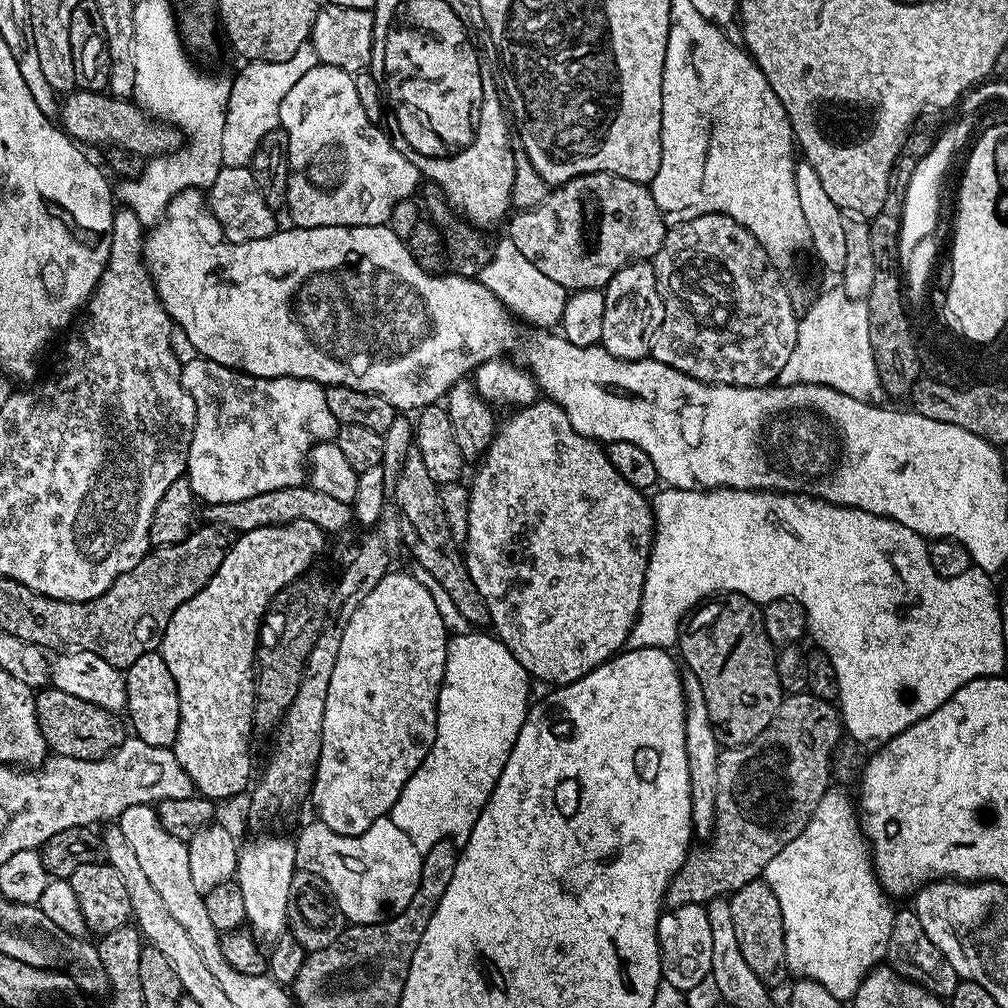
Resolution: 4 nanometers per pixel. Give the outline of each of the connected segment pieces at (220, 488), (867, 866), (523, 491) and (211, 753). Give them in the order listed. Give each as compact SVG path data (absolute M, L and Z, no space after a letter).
M192 358L183 365L180 370L180 381L185 390L194 398L196 407L196 425L194 434L190 442L188 451L188 466L186 477L189 486L197 501L205 505L210 504L229 504L230 502L242 502L246 498L254 498L254 494L266 494L270 490L282 490L283 488L293 488L299 484L304 484L306 480L306 461L309 459L309 452L313 445L324 441L331 441L336 435L337 423L334 414L330 414L330 406L326 406L325 385L314 382L313 380L303 380L302 378L262 378L261 376L251 376L248 372L239 372L237 368L227 368L213 360L203 358Z
M824 792L806 830L770 858L762 879L782 906L789 973L813 980L838 1001L851 1001L868 973L887 957L894 917L893 901L872 866L853 797Z
M547 398L521 407L508 421L501 423L496 429L492 444L484 453L476 472L470 481L469 492L469 533L462 545L466 570L470 578L474 578L474 586L478 586L478 594L486 602L486 610L492 619L491 627L495 635L512 651L514 658L522 662L533 681L545 680L548 686L573 684L599 664L605 664L625 647L630 630L634 626L636 616L640 612L642 590L646 582L646 566L652 553L652 541L656 527L656 517L649 497L641 489L630 486L614 466L610 466L608 453L601 441L592 440L588 436L578 434L566 418L566 410Z
M299 520L293 524L278 524L275 528L259 528L253 532L241 532L229 543L226 558L222 558L222 566L214 574L214 578L210 578L210 582L206 582L204 587L200 589L198 594L194 594L194 598L190 598L182 606L178 606L178 610L174 610L174 618L170 618L170 622L166 626L164 636L160 639L159 653L164 656L166 666L169 667L169 674L173 676L174 682L178 686L178 702L180 703L180 721L178 722L178 734L174 751L178 762L182 762L182 770L186 770L186 774L190 774L190 778L194 782L197 793L207 796L213 802L221 802L220 800L228 800L231 796L236 796L244 787L249 787L248 779L252 776L252 756L248 753L248 743L254 740L252 731L252 715L254 714L254 698L256 697L256 681L254 679L254 669L256 666L256 650L260 636L260 619L268 612L268 603L283 590L287 584L295 585L300 575L307 570L312 564L312 559L319 554L324 548L324 540L326 534L318 526L314 526L314 522L306 522Z

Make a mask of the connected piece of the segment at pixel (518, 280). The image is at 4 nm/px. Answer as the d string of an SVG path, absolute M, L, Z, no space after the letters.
M501 238L497 242L496 249L491 249L488 263L480 269L478 279L486 286L486 290L493 292L504 303L509 312L518 316L520 314L534 324L541 324L544 330L555 329L552 327L560 324L569 293L558 286L558 282L546 278L546 274L542 274L534 262L529 262L512 240Z

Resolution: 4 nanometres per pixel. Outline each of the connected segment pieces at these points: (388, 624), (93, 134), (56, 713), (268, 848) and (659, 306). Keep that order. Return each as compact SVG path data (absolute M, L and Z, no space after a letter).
M389 570L380 579L378 586L374 586L374 590L370 590L370 594L366 594L366 598L362 598L362 602L352 609L352 616L342 630L342 646L338 646L338 662L334 662L334 674L330 674L325 720L322 722L321 756L318 758L316 777L311 785L310 804L316 807L316 812L320 815L317 816L319 823L330 826L330 830L343 836L362 834L366 830L370 830L370 826L374 826L374 822L378 822L378 818L391 813L394 802L398 802L406 782L410 782L410 778L418 770L418 766L422 766L422 762L428 757L428 751L432 749L432 743L436 737L436 699L444 681L450 633L443 625L442 617L438 614L438 609L434 606L434 601L430 598L427 588L415 580L411 571L396 571Z
M73 90L67 93L58 108L58 124L81 145L124 147L139 158L171 153L178 144L177 129L153 118L131 99L112 96L104 90Z
M51 686L39 689L35 695L38 724L45 742L55 755L101 760L124 743L126 724L117 713L108 712L94 702L82 702L82 698L74 698L74 694L66 694Z
M256 836L248 845L239 849L236 857L234 879L242 886L242 898L246 901L246 924L257 941L275 942L288 928L290 882L298 870L296 842L288 836Z
M633 262L626 265L622 270L618 270L618 274L614 274L614 278L610 278L610 282L607 288L603 289L603 293L606 302L606 314L602 314L602 338L599 347L605 348L610 354L614 354L614 358L622 358L623 360L645 359L652 347L652 339L656 337L656 332L664 321L664 303L656 285L656 275L651 263Z

